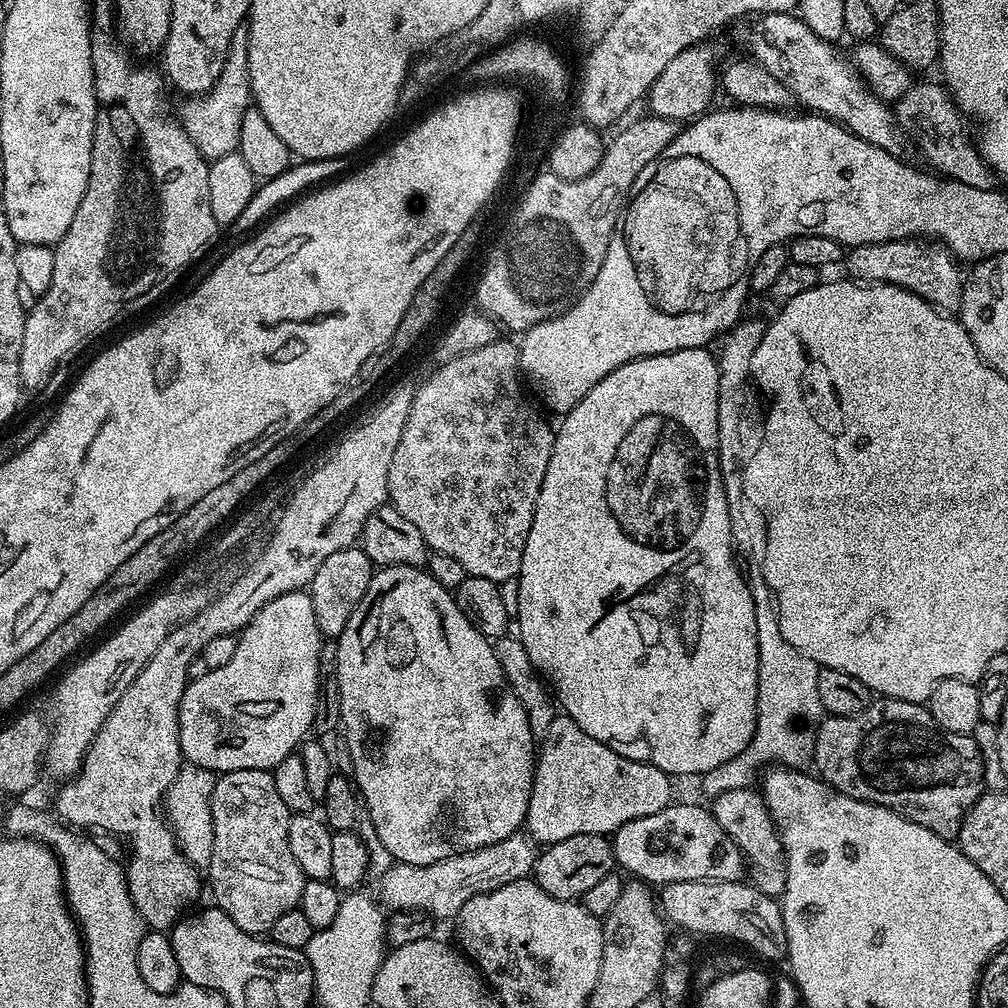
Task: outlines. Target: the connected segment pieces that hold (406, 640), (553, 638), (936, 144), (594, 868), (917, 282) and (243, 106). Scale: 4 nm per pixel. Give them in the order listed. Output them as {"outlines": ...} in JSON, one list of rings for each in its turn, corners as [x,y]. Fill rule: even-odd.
{"outlines":[[[[389,564],[381,567],[373,575],[366,594],[362,594],[362,598],[358,602],[354,614],[350,614],[350,622],[346,622],[346,630],[342,630],[342,634],[336,640],[336,649],[338,650],[336,677],[338,678],[338,690],[342,698],[340,722],[342,733],[344,732],[344,740],[348,743],[348,756],[352,759],[353,773],[351,772],[351,775],[354,777],[354,783],[359,795],[362,797],[362,804],[366,809],[367,819],[372,821],[374,830],[378,834],[378,838],[380,839],[379,844],[388,851],[389,857],[393,861],[401,864],[413,864],[414,866],[426,866],[427,864],[433,864],[451,856],[457,856],[463,852],[473,852],[482,846],[490,846],[494,842],[502,842],[502,838],[510,838],[511,836],[517,835],[525,827],[528,818],[528,803],[530,802],[530,794],[532,793],[532,773],[536,770],[536,758],[538,755],[537,745],[535,743],[532,745],[534,733],[530,730],[530,722],[526,722],[526,710],[522,710],[522,702],[518,702],[514,690],[506,682],[506,674],[502,674],[502,666],[496,657],[493,641],[478,631],[466,618],[466,614],[462,614],[462,610],[456,605],[455,595],[449,589],[442,587],[438,582],[434,582],[432,575],[424,568],[411,568],[405,564]]],[[[707,347],[691,348],[690,350],[678,350],[667,352],[657,356],[644,356],[634,362],[626,362],[626,366],[618,366],[602,382],[594,386],[563,417],[564,420],[558,424],[558,431],[552,441],[552,453],[550,454],[550,466],[546,466],[546,478],[542,478],[542,490],[538,494],[538,502],[534,510],[534,522],[530,522],[530,534],[526,538],[526,550],[522,554],[522,566],[520,567],[518,586],[518,612],[514,617],[514,624],[520,627],[518,638],[522,646],[526,646],[526,654],[530,654],[530,662],[535,666],[536,671],[550,685],[563,715],[570,717],[573,722],[590,738],[601,740],[603,744],[612,744],[621,740],[628,744],[631,740],[640,740],[644,736],[644,744],[648,747],[647,759],[654,766],[667,772],[673,778],[679,776],[693,776],[699,778],[704,773],[714,770],[714,766],[722,766],[722,762],[730,762],[740,752],[748,749],[748,743],[756,729],[756,707],[758,706],[758,622],[756,621],[756,603],[752,597],[751,583],[746,579],[741,565],[738,563],[738,556],[732,553],[732,516],[733,509],[728,506],[728,499],[724,493],[724,483],[720,477],[720,453],[718,452],[718,386],[720,385],[720,366],[715,355],[708,353]]],[[[913,83],[912,88],[906,90],[906,94],[902,94],[900,100],[895,101],[894,115],[897,125],[906,133],[907,139],[909,136],[920,147],[921,154],[933,164],[931,167],[937,173],[966,186],[974,186],[978,190],[997,187],[997,177],[991,166],[982,158],[973,133],[968,133],[968,128],[964,125],[965,113],[957,108],[956,101],[952,99],[943,83]]],[[[574,834],[574,838],[566,838],[557,844],[547,845],[537,855],[536,866],[534,869],[534,879],[546,894],[550,894],[559,900],[579,901],[590,886],[602,882],[602,878],[613,875],[614,865],[616,864],[616,853],[612,851],[612,840],[608,836],[599,836],[598,834]]],[[[920,238],[888,240],[884,244],[863,244],[851,249],[842,261],[847,275],[857,282],[869,284],[893,284],[918,294],[928,304],[945,314],[956,314],[960,310],[960,299],[964,293],[964,280],[960,276],[961,265],[947,248],[936,242],[925,242]]],[[[240,27],[234,30],[232,41],[228,47],[228,57],[224,69],[216,85],[203,96],[189,96],[181,99],[178,119],[184,125],[186,134],[194,142],[194,146],[211,162],[226,154],[237,151],[239,130],[242,129],[243,114],[250,107],[252,87],[248,73],[248,30]]]]}

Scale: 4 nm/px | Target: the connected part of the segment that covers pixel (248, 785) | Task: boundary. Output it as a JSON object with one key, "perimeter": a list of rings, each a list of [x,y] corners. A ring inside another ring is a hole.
{"perimeter":[[[262,769],[234,770],[233,772],[217,775],[215,779],[216,784],[213,786],[212,798],[209,802],[209,810],[212,811],[213,816],[214,846],[213,854],[210,856],[210,862],[206,869],[207,883],[208,880],[212,883],[212,892],[216,895],[216,900],[214,900],[215,907],[221,908],[234,922],[234,926],[238,926],[243,932],[253,934],[271,933],[274,922],[278,922],[278,918],[282,918],[282,914],[286,914],[286,910],[290,910],[299,905],[300,891],[304,888],[304,880],[301,879],[302,873],[300,867],[298,866],[298,862],[294,862],[294,854],[290,854],[290,842],[288,841],[288,831],[290,830],[293,813],[288,811],[286,802],[282,802],[282,798],[278,798],[278,789],[274,787],[274,778],[272,777],[271,771],[264,771]],[[284,880],[296,881],[283,892],[280,887],[283,886]]]}

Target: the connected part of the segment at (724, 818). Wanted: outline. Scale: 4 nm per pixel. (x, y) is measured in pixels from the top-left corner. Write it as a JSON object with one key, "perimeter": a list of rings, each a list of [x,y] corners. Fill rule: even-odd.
{"perimeter":[[[751,787],[726,790],[726,794],[711,801],[710,811],[718,826],[722,826],[722,830],[726,830],[726,834],[730,834],[730,838],[740,847],[751,883],[766,895],[780,898],[783,897],[786,886],[788,859],[780,841],[780,833],[776,831],[776,823],[772,821],[768,807],[764,805],[763,795],[759,791],[752,791]]]}

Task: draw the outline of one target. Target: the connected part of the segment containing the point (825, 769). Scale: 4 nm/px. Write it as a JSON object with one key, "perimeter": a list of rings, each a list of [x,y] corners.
{"perimeter":[[[880,698],[862,710],[862,714],[825,715],[815,729],[816,745],[812,759],[819,779],[850,798],[894,810],[902,818],[926,826],[926,830],[938,834],[943,840],[952,842],[959,837],[965,814],[985,791],[984,758],[980,745],[971,735],[942,730],[925,705]]]}

